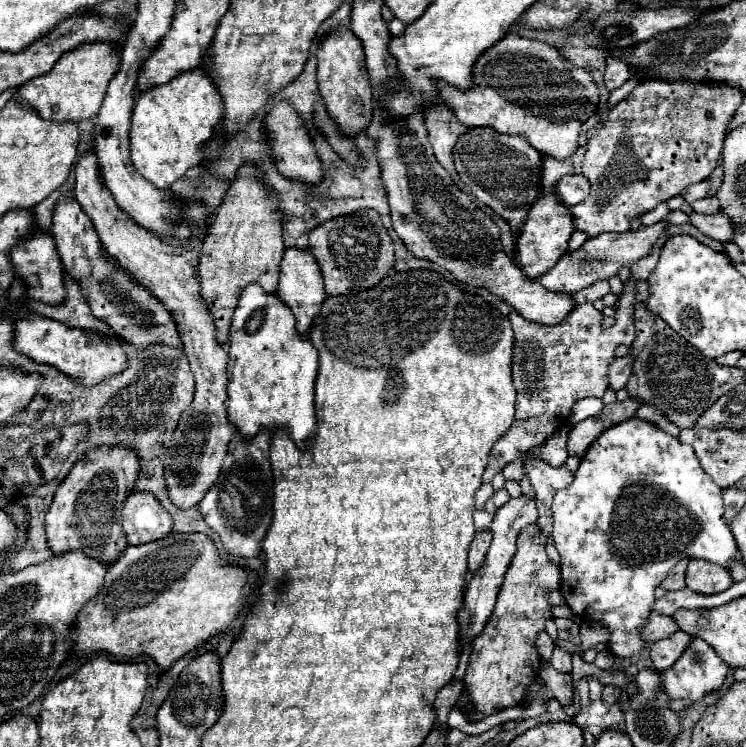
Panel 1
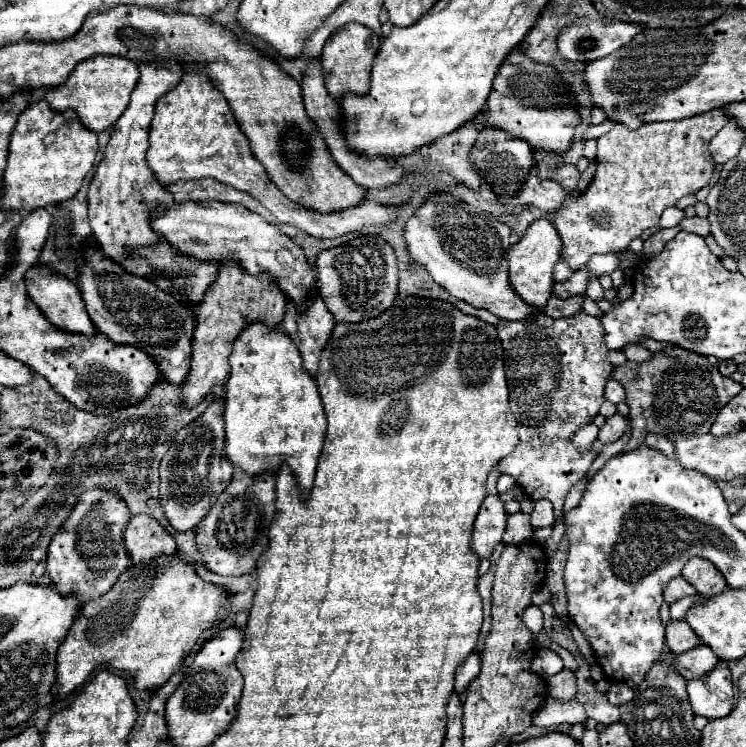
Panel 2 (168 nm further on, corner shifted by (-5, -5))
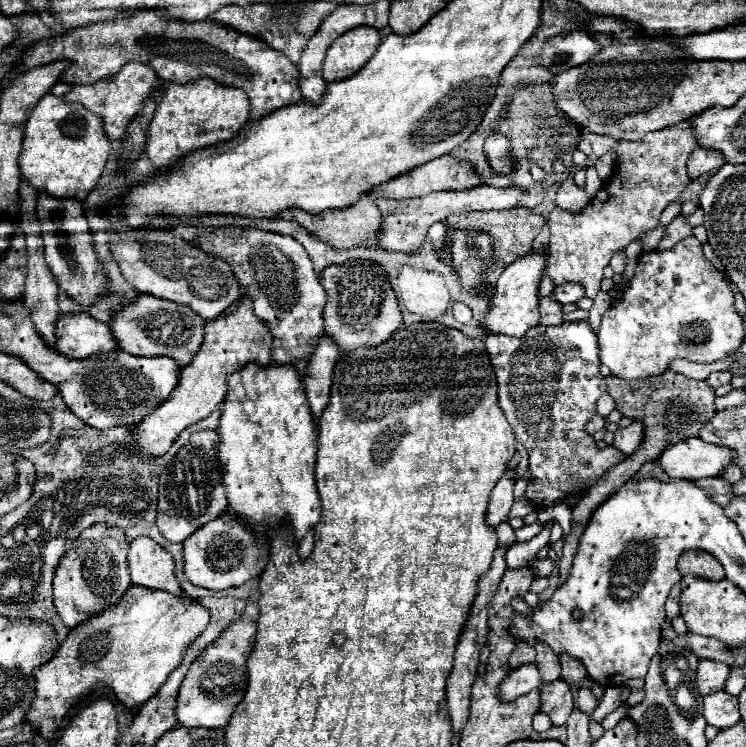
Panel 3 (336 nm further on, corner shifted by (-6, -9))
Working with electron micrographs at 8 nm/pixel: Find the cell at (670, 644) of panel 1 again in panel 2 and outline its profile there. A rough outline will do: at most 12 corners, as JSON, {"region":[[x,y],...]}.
{"region":[[709,646],[677,656],[685,680],[711,672],[719,658]]}

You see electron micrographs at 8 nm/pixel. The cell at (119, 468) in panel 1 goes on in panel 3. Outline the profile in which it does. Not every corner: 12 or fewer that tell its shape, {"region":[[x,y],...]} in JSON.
{"region":[[100,522],[60,558],[54,606],[68,628],[132,584],[124,530]]}

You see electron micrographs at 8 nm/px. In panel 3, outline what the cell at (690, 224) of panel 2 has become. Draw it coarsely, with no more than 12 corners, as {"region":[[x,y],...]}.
{"region":[[684,216],[666,226],[666,236],[658,244],[660,250],[672,248],[682,238],[692,236]]}

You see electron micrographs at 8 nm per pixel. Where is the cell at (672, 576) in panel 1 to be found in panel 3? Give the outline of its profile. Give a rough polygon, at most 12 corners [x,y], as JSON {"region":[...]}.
{"region":[[676,584],[666,600],[668,620],[680,614],[682,586]]}

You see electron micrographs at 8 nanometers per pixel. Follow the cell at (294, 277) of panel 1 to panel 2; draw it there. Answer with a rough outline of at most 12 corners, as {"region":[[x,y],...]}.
{"region":[[319,296],[307,312],[287,304],[283,328],[297,344],[303,368],[317,376],[333,332],[333,314]]}

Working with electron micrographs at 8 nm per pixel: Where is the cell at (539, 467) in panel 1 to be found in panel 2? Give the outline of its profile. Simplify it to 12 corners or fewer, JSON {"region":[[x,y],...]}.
{"region":[[600,318],[497,324],[519,444],[501,460],[563,516],[597,452]]}

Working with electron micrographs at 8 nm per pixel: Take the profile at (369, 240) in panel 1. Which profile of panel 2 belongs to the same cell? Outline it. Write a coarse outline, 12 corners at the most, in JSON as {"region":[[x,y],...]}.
{"region":[[379,236],[317,256],[337,322],[391,308],[397,258]]}

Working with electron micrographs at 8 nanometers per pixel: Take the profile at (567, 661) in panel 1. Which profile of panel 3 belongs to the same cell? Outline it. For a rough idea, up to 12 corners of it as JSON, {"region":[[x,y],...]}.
{"region":[[564,680],[540,690],[542,712],[554,726],[566,724],[574,694]]}

